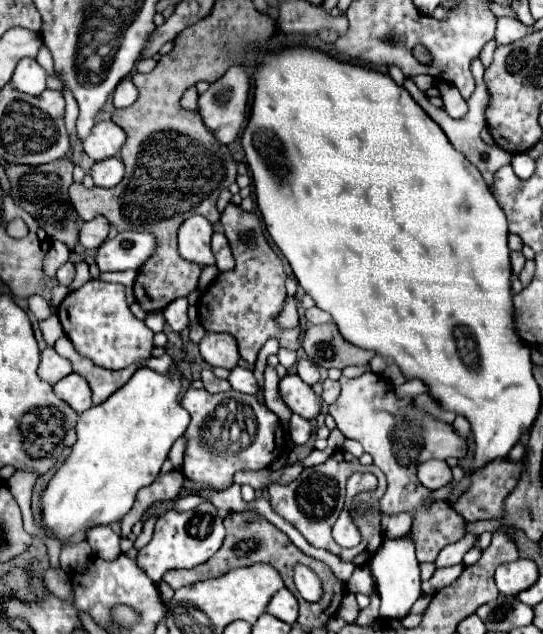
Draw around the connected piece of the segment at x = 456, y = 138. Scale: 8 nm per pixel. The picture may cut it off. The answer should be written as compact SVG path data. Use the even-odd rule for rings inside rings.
M474 60L472 62L472 74L474 74L474 80L476 80L476 90L474 90L474 94L470 96L470 100L468 100L468 114L464 116L464 118L460 118L460 120L452 120L442 108L436 108L436 106L432 106L430 102L428 102L428 98L424 96L424 92L422 90L418 90L418 86L410 80L410 78L406 78L404 80L404 88L410 92L410 96L422 106L422 110L444 130L444 134L448 136L448 140L450 140L450 144L458 150L458 152L462 152L472 164L476 164L478 166L478 170L482 172L482 176L484 176L484 180L486 180L486 184L490 186L490 190L492 190L492 180L494 180L494 172L500 168L500 166L504 166L504 164L510 164L510 154L506 152L506 150L502 150L500 146L488 146L488 144L484 144L482 142L482 138L480 138L480 130L486 126L486 116L484 116L484 110L486 110L486 106L488 106L488 90L486 90L486 84L484 84L484 66L482 66L482 62L480 60Z

